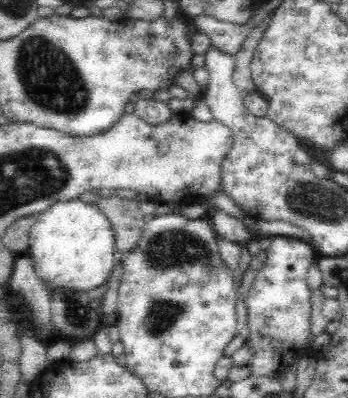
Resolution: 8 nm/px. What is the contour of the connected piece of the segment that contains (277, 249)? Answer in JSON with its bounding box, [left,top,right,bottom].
[245,236,317,379]

